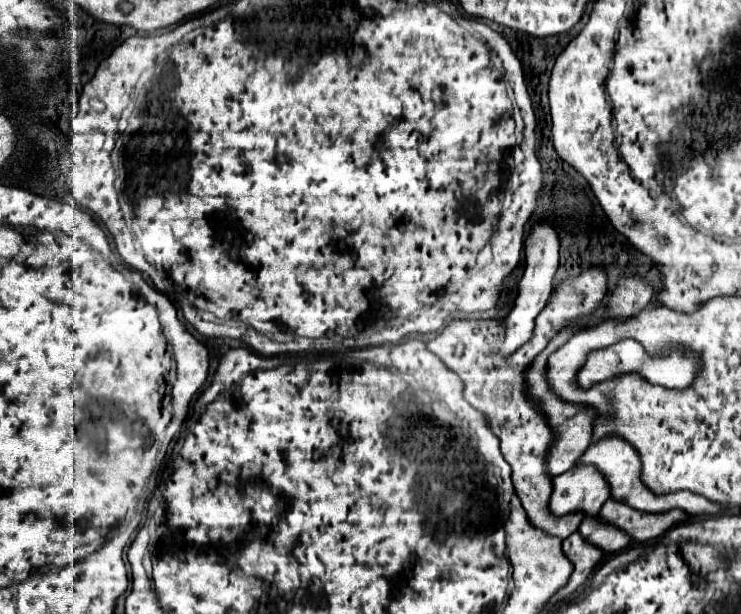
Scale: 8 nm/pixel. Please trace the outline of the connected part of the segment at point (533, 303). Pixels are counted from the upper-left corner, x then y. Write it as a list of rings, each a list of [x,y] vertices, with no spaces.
[[[540,223],[532,229],[532,233],[526,239],[526,269],[524,277],[518,285],[518,297],[514,301],[514,307],[510,315],[504,319],[504,339],[498,347],[502,357],[512,355],[516,349],[520,349],[524,343],[532,339],[534,333],[534,321],[540,315],[540,311],[546,307],[550,295],[552,295],[552,279],[558,269],[558,233],[550,229],[546,223]]]

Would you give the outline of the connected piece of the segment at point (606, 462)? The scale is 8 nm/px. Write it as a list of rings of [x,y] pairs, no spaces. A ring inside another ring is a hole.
[[[606,437],[602,439],[600,443],[596,445],[590,445],[584,455],[580,457],[580,461],[576,461],[578,467],[582,465],[592,465],[596,467],[608,481],[610,485],[610,499],[614,501],[620,501],[620,503],[626,503],[630,505],[632,509],[638,509],[642,513],[666,513],[666,511],[672,511],[672,509],[680,509],[684,511],[686,515],[690,517],[696,517],[696,515],[702,515],[702,513],[718,513],[720,509],[724,509],[722,505],[718,503],[712,503],[696,493],[668,493],[668,495],[652,495],[648,491],[648,487],[640,481],[640,457],[638,453],[626,443],[622,441],[620,437]]]

